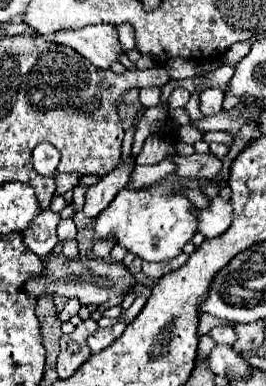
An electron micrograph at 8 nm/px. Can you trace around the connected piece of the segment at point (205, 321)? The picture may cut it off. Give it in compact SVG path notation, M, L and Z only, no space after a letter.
M199 313L199 329L197 329L197 333L199 333L199 335L205 335L205 333L209 333L209 331L211 331L211 327L219 325L235 326L235 324L231 323L230 321L217 319L217 317L213 317L213 315L207 315L207 313Z

